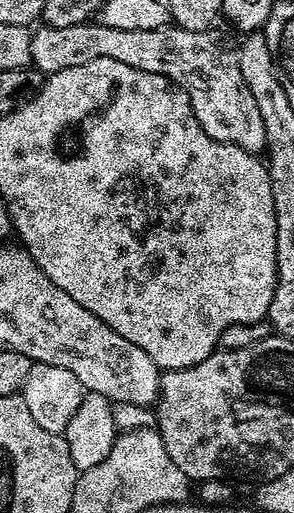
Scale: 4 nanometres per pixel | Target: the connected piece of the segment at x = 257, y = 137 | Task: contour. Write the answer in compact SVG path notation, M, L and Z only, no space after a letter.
M93 21L72 28L42 24L37 29L30 35L30 60L33 69L41 70L43 75L97 58L120 60L120 64L156 72L188 92L196 120L200 120L200 128L204 128L212 140L235 142L250 154L261 155L266 150L264 120L260 108L256 108L256 99L248 92L248 84L244 84L244 76L240 76L237 53L214 32L184 30L173 24L148 32L127 32L121 28L104 28Z

